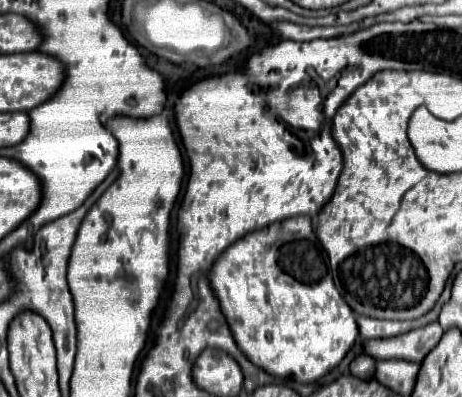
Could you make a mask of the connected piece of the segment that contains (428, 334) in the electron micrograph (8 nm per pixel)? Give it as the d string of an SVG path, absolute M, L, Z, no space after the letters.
M439 323L425 325L421 329L413 329L405 335L397 335L393 339L371 339L365 341L365 353L373 355L375 359L389 359L389 357L401 357L409 361L421 363L425 355L439 343L443 335L443 329Z

